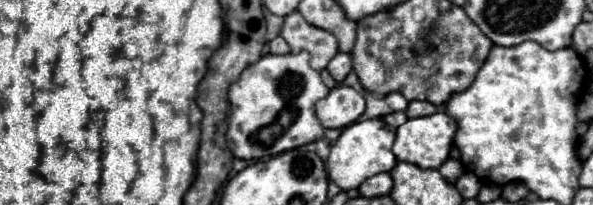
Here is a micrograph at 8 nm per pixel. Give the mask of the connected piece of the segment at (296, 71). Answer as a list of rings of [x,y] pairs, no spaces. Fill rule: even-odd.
[[[300,52],[284,56],[274,54],[262,56],[256,64],[248,66],[228,90],[228,100],[232,106],[230,124],[226,132],[228,148],[236,158],[258,160],[322,140],[324,126],[318,122],[314,104],[320,98],[326,98],[326,94],[328,88],[320,80],[320,72],[310,68],[310,54]],[[272,124],[282,126],[282,134],[276,136],[272,144],[262,142],[256,134]]]

